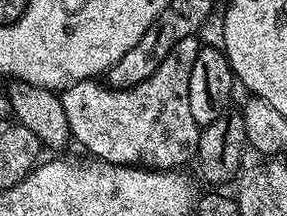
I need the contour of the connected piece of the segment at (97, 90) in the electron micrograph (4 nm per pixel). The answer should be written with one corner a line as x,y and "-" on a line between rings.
194,35
185,37
185,41
177,41
177,45
173,45
173,49
169,53
169,57
165,57
165,61
161,61
161,65
157,65
157,69
153,73
153,77
149,77
145,81
141,81
141,85
133,85
132,87
108,87
102,82
96,81
94,78
82,80
78,83
70,84
61,91
61,102
65,109
65,121
69,121
69,129
71,130
71,138
77,144
80,143
84,147
88,156
101,159
105,163
118,163
120,165
150,165
155,169
179,169
196,158
199,150
199,132
200,128
197,121
193,121
193,112
189,110
189,77
193,74
193,61
197,61
197,53
199,52
201,43

